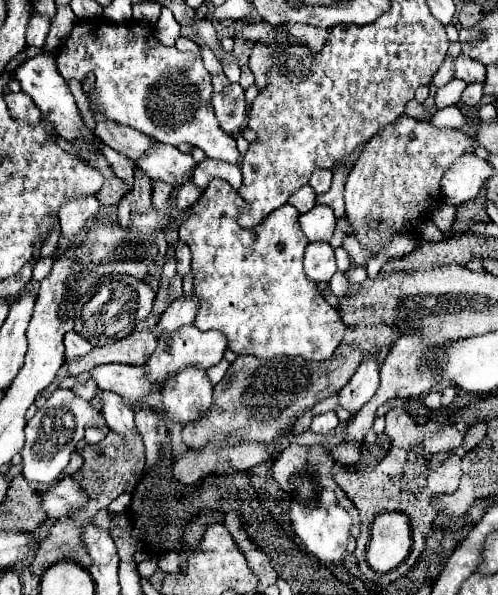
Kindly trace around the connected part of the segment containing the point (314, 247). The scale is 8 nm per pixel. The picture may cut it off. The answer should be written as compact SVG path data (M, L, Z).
M310 242L304 252L304 270L314 282L330 282L338 270L332 246L324 242Z

